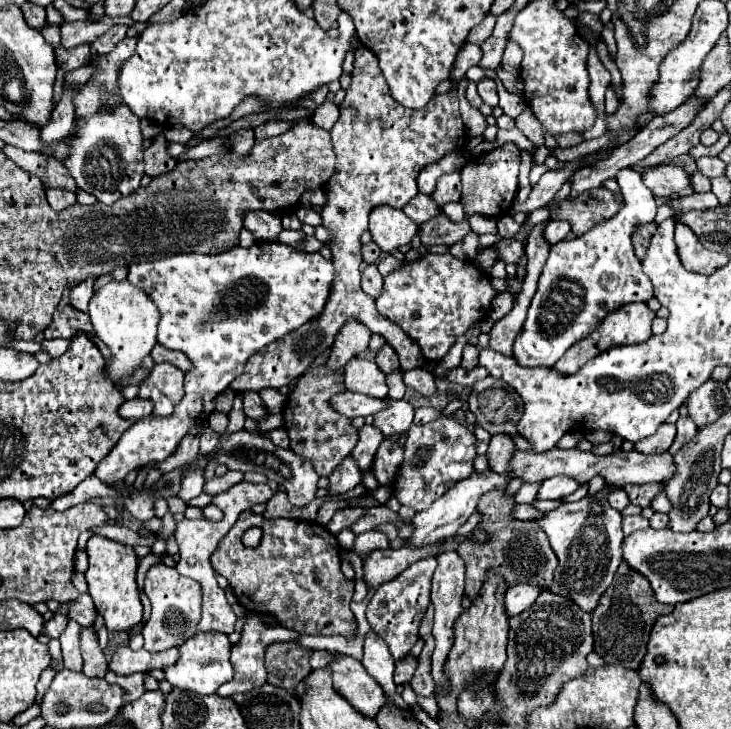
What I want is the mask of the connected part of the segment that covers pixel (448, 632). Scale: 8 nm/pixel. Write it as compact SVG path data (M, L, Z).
M436 556L438 566L432 578L432 604L434 604L434 628L432 628L432 636L436 642L434 654L432 654L432 676L436 680L436 688L438 686L446 686L446 676L442 674L442 666L446 662L446 656L452 648L454 642L454 622L458 620L458 616L464 612L462 608L462 596L464 596L464 572L466 566L462 562L460 556Z

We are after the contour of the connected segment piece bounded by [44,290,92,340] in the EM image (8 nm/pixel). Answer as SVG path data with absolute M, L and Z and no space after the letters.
M66 290L64 296L62 296L62 300L60 300L60 304L58 304L58 310L54 310L54 318L52 318L50 326L44 330L44 336L48 340L54 340L54 338L70 338L78 330L84 330L84 332L90 332L92 330L88 314L82 314L82 312L74 310L70 306L68 294L70 292Z

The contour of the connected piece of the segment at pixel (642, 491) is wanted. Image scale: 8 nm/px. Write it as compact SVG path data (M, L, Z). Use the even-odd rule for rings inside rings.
M646 484L646 486L626 486L626 492L630 496L632 504L638 504L642 508L650 506L650 502L654 500L656 494L660 494L664 490L662 484Z

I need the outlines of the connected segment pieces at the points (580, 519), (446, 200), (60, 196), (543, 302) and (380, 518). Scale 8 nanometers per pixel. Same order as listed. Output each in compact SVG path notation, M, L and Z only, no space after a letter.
M604 486L598 494L588 494L578 502L560 504L540 520L540 528L548 534L552 550L558 556L558 568L550 590L574 600L586 612L592 612L598 606L598 598L612 584L612 578L622 562L622 514L606 502L612 492L612 486Z
M452 172L452 174L444 174L438 178L436 190L432 192L432 200L438 204L438 208L450 204L450 202L458 202L460 200L460 174Z
M46 188L46 198L48 204L58 212L64 210L68 206L72 206L76 202L76 194L68 192L68 190L60 190L60 188Z
M624 168L616 176L624 206L622 214L595 225L574 240L562 240L550 248L550 256L538 280L538 290L528 308L528 318L514 342L514 358L522 366L554 366L562 354L610 312L628 302L648 302L652 298L652 284L642 272L632 250L632 234L636 226L652 222L656 216L656 202L652 192L644 186L638 172Z
M372 508L372 510L368 510L368 514L366 514L358 524L352 526L352 530L354 530L356 534L360 534L360 532L372 530L372 528L378 526L378 524L394 522L394 520L400 520L396 512L390 512L390 510L384 510L384 508Z

